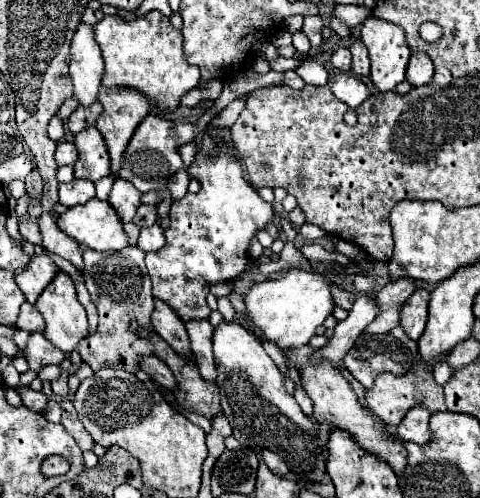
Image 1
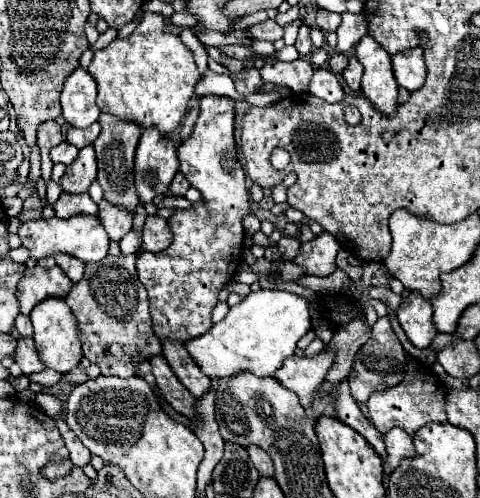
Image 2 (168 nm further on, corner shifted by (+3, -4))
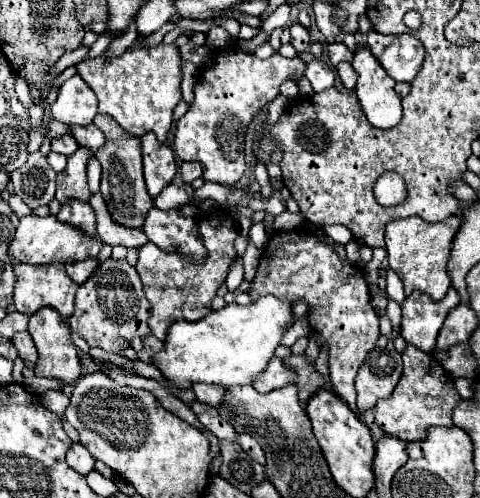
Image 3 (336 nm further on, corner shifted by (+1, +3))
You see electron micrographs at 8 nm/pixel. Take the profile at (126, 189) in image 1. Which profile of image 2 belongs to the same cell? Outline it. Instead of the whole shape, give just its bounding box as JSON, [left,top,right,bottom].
[98,199,132,241]

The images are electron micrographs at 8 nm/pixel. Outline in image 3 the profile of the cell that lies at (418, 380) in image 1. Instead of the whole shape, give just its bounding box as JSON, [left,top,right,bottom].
[374,344,458,442]

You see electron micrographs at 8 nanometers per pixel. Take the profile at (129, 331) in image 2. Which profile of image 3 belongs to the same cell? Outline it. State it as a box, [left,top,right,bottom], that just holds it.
[70,258,150,354]

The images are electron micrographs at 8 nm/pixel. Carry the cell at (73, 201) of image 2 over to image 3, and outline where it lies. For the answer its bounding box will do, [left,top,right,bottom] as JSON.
[58,200,96,234]

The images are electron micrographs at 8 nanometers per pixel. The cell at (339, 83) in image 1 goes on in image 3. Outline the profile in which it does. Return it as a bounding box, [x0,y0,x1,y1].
[304,60,334,92]

